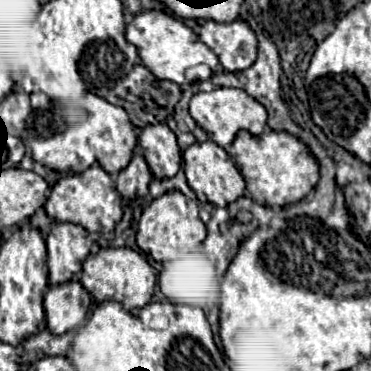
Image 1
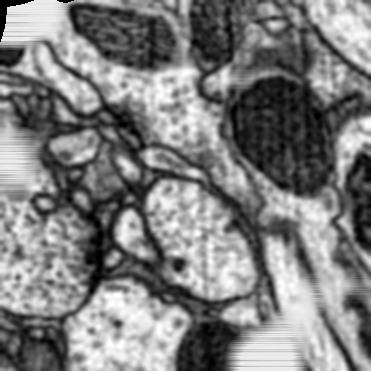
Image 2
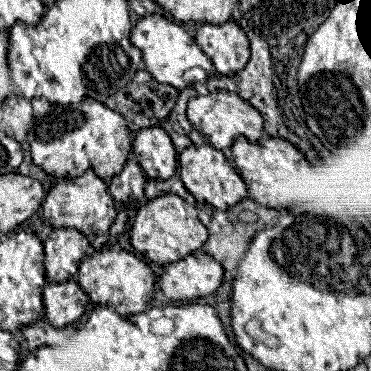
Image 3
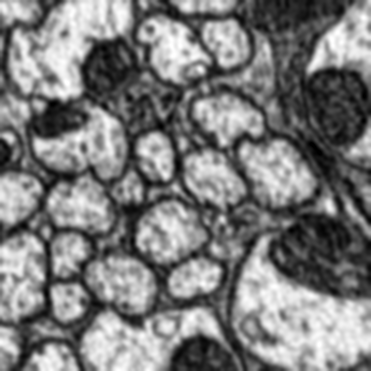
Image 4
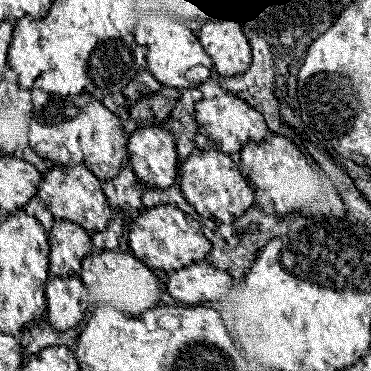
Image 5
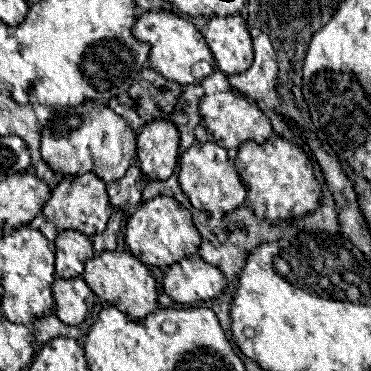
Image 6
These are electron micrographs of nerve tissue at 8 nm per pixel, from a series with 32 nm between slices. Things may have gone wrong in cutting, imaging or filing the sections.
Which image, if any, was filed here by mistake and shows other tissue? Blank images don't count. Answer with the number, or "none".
2

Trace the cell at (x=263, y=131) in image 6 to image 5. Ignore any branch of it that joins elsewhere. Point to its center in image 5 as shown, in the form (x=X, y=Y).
(x=231, y=121)

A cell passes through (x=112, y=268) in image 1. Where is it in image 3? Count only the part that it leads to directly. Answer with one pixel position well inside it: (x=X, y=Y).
(x=112, y=277)

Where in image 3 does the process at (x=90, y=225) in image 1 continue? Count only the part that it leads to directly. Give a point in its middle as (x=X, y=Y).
(x=82, y=202)

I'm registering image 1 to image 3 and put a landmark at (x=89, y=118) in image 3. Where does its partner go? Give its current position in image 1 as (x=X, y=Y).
(x=90, y=113)

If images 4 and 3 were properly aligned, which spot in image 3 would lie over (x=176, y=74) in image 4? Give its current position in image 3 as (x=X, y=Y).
(x=173, y=77)

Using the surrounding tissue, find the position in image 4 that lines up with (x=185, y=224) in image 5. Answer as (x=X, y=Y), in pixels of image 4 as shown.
(x=185, y=214)

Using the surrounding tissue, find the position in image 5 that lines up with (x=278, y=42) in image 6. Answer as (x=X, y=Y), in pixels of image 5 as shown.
(x=275, y=48)

